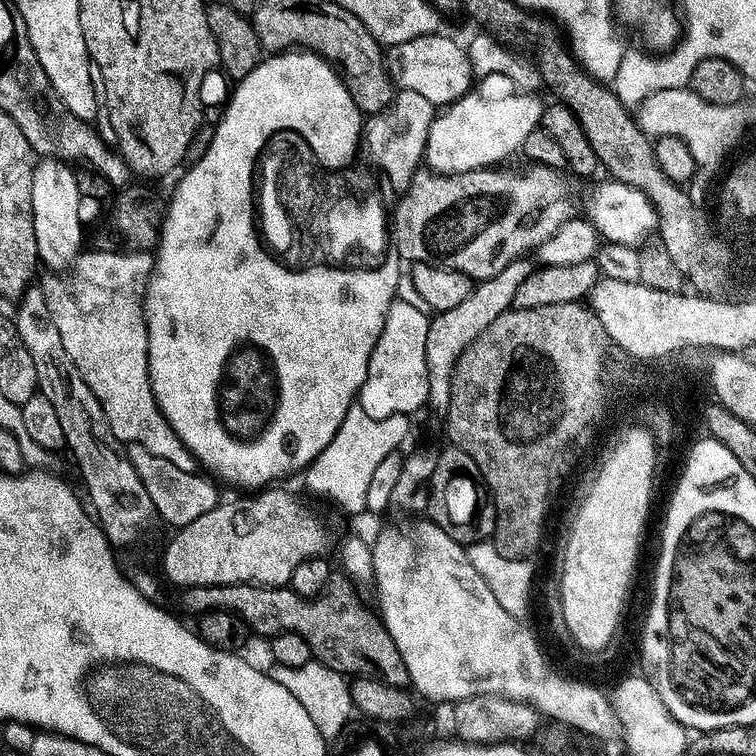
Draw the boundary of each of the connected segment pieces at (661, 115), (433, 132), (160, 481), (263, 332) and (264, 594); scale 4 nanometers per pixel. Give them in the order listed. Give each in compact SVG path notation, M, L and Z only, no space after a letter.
M691 87L671 88L639 105L638 123L649 138L682 138L694 154L697 169L720 168L724 159L743 142L748 132L748 108L743 103L718 106L699 96Z
M479 90L469 92L457 104L441 111L434 120L429 130L427 167L437 174L463 174L501 165L498 163L510 159L516 151L519 153L524 147L526 138L543 125L545 107L545 101L540 101L536 96L496 96L493 100L484 100Z
M137 444L128 448L128 457L130 462L134 462L134 470L138 470L138 478L142 478L146 491L150 493L150 502L154 502L156 516L164 519L172 530L190 526L190 522L198 522L202 514L210 514L210 510L214 510L222 502L219 492L221 489L207 475L178 470L173 460L154 458L150 450L142 450L142 446Z
M293 50L265 59L256 67L254 74L239 81L237 88L240 89L233 94L228 109L223 109L215 125L216 133L210 150L206 150L206 156L187 169L189 172L177 186L176 193L172 198L170 196L167 205L167 215L163 218L162 231L159 233L156 271L146 301L148 361L158 406L170 422L173 433L182 438L182 442L195 456L197 465L201 469L209 468L204 470L211 473L221 485L233 484L236 488L264 490L275 485L272 484L275 480L284 480L295 472L303 473L323 454L326 446L334 442L342 422L346 422L348 411L357 403L360 387L368 380L370 358L384 332L392 305L398 299L396 291L400 288L402 261L399 255L392 256L388 264L384 264L384 272L374 274L308 272L308 276L291 276L281 269L280 266L286 262L296 260L296 244L290 236L290 224L294 226L294 222L298 222L304 212L294 206L293 187L287 182L280 182L280 172L284 172L284 168L260 168L260 164L304 164L300 172L308 172L308 168L316 168L316 164L328 164L328 168L340 168L340 164L351 167L355 165L358 150L361 151L366 122L337 69L307 50Z
M344 574L333 575L320 596L307 600L293 592L291 587L264 588L261 584L231 584L217 588L190 588L183 593L184 604L195 614L232 612L247 622L249 629L265 638L293 632L298 638L306 638L313 657L334 671L350 674L361 660L373 668L375 675L396 688L407 689L408 667L383 623L375 611L367 612L360 605L360 596L351 579Z

